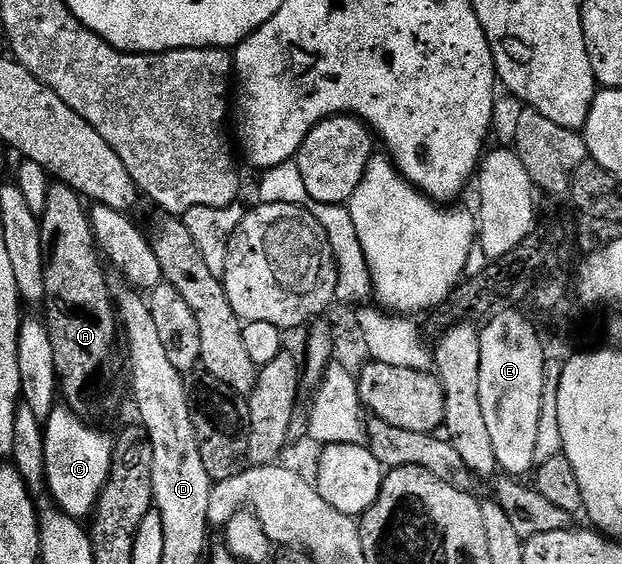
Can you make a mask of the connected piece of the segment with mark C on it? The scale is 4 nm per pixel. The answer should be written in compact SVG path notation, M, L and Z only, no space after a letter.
M67 407L53 409L44 425L44 476L47 486L56 489L59 508L77 519L91 518L96 500L112 473L113 438L99 433L92 425L95 424L79 417Z

